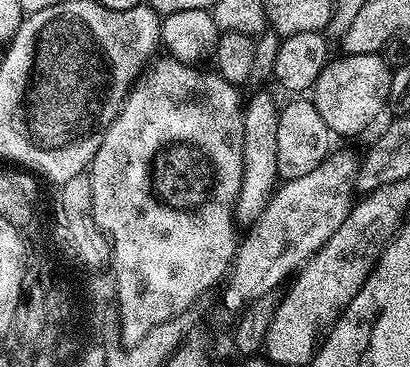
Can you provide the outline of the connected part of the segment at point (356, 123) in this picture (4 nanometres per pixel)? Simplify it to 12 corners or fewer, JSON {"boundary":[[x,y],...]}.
{"boundary":[[380,52],[343,55],[311,90],[338,138],[387,109],[393,69]]}

